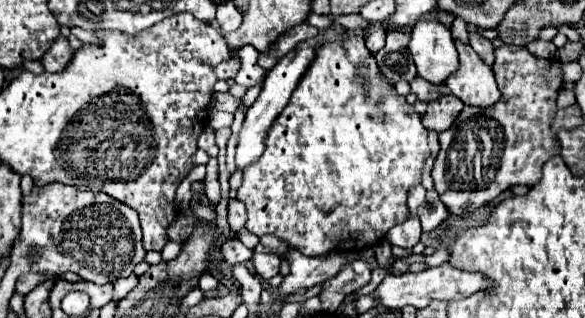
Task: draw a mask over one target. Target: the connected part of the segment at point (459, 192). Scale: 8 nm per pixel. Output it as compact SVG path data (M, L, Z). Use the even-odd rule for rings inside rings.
M502 45L494 49L494 65L498 89L502 91L502 99L488 109L466 105L462 113L456 117L454 125L440 133L440 153L436 157L432 179L442 203L450 213L464 215L490 203L502 191L514 185L536 185L542 177L542 165L560 153L560 145L556 145L556 137L550 133L550 123L556 113L556 97L562 87L562 63L558 59L540 59L534 57L522 45Z

